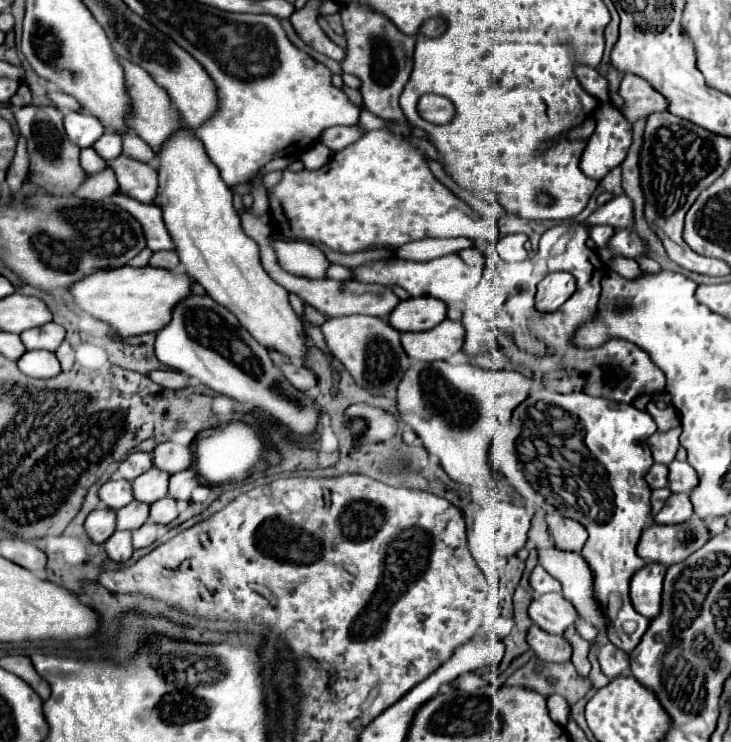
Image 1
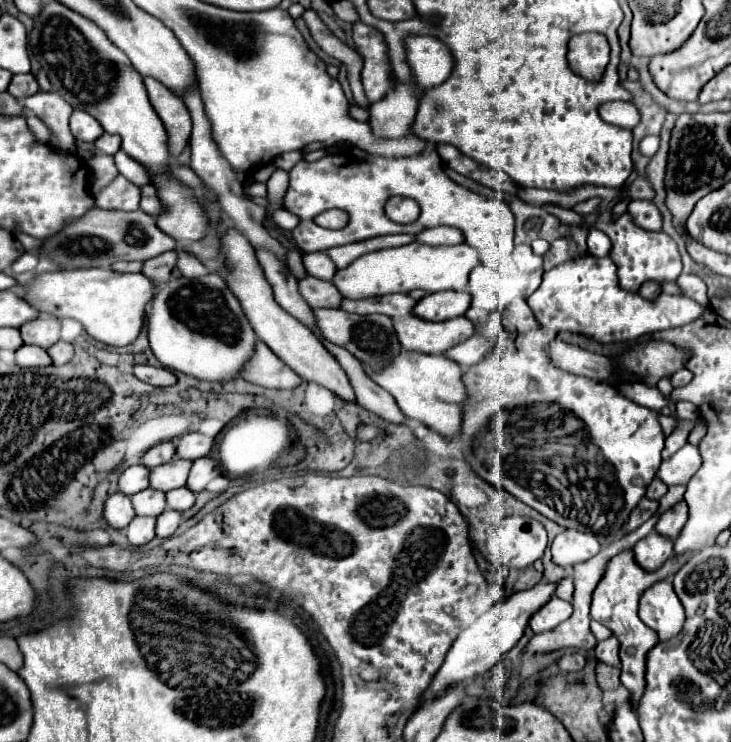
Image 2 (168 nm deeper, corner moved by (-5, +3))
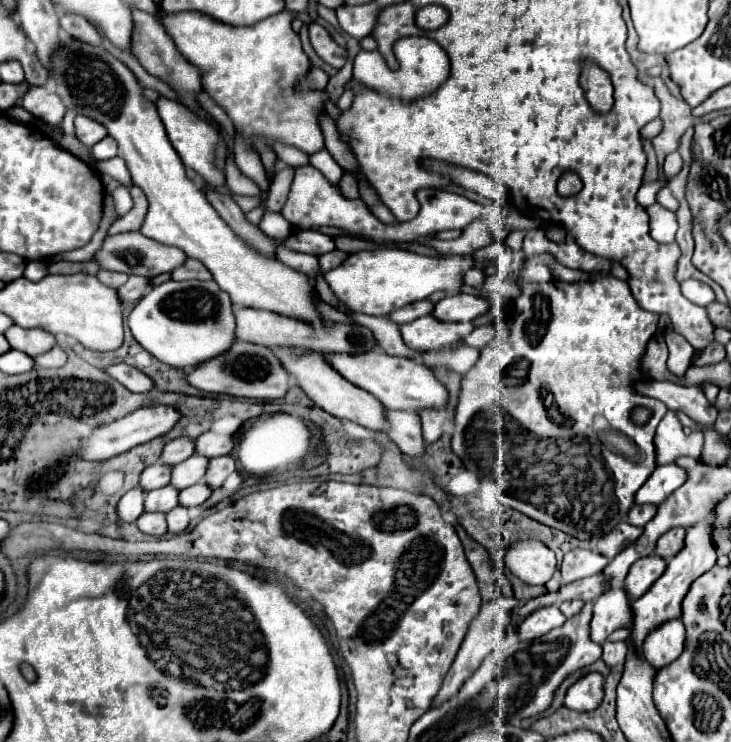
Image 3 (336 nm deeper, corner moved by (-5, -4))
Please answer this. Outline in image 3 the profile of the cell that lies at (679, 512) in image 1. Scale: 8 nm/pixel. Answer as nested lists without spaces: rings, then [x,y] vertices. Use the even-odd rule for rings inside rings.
[[[673,528],[669,532],[665,532],[659,540],[657,540],[657,548],[655,548],[655,556],[661,558],[673,558],[681,548],[683,548],[683,540],[685,540],[685,528]]]

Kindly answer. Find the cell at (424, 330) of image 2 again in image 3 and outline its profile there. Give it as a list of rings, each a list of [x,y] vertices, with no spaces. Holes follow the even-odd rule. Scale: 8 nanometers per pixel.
[[[423,316],[409,324],[401,324],[401,334],[409,348],[423,352],[461,342],[473,328],[473,322],[441,322],[435,316]]]

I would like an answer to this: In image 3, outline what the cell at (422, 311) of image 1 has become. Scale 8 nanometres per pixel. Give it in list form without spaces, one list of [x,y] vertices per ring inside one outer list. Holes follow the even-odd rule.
[[[453,294],[435,304],[433,316],[443,322],[469,322],[489,310],[489,300],[477,294]]]

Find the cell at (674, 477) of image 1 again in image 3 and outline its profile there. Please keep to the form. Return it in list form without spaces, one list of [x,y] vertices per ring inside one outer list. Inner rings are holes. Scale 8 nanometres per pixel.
[[[665,464],[659,466],[645,486],[635,494],[637,504],[655,504],[659,506],[671,492],[675,492],[685,482],[685,470],[677,464]]]

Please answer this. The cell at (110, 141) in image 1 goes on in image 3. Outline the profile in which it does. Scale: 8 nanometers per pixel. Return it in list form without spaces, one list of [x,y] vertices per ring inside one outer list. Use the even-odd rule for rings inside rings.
[[[105,136],[101,142],[97,142],[97,144],[91,148],[91,152],[93,152],[93,158],[95,158],[95,160],[109,160],[109,158],[117,156],[117,142],[115,142],[113,138]]]

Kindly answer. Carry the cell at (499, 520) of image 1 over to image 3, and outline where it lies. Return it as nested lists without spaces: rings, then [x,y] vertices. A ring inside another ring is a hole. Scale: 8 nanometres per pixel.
[[[525,540],[513,544],[507,550],[505,564],[523,582],[539,586],[547,584],[557,570],[555,554],[539,540]]]

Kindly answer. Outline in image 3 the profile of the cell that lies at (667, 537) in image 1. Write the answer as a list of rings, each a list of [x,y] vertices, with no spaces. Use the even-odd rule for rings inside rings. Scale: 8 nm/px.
[[[647,556],[647,558],[637,560],[631,566],[631,570],[629,570],[627,578],[625,578],[623,588],[625,588],[627,596],[631,600],[641,598],[653,586],[653,582],[661,578],[661,574],[665,572],[665,566],[667,566],[667,562],[663,558],[659,558],[659,556]]]

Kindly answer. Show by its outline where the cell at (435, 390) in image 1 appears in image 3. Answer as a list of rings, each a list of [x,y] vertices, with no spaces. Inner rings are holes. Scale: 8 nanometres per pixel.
[[[317,352],[323,360],[329,362],[343,378],[347,378],[357,388],[363,388],[371,392],[375,398],[381,400],[381,404],[389,410],[405,410],[411,408],[419,412],[421,408],[441,408],[447,404],[447,390],[445,386],[435,378],[435,374],[425,368],[417,360],[389,356],[383,352],[369,352],[369,354],[327,354]]]

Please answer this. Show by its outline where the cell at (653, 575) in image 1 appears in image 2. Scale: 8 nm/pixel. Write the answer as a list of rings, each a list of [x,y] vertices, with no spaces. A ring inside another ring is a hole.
[[[657,581],[641,593],[639,617],[647,627],[657,631],[661,641],[671,639],[681,631],[685,611],[671,587],[671,581]]]

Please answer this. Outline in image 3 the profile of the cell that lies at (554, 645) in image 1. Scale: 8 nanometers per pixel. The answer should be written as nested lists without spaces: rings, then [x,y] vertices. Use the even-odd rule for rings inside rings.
[[[589,672],[581,680],[577,680],[567,696],[565,696],[565,706],[577,712],[591,712],[601,704],[603,698],[603,684],[605,676],[599,672]]]

